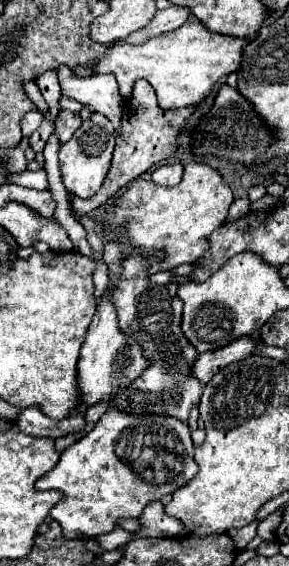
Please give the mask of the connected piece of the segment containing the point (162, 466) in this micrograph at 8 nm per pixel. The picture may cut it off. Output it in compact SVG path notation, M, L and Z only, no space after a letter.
M109 408L97 426L85 434L81 440L71 444L59 458L57 466L37 480L39 490L61 490L65 494L51 516L63 528L67 540L91 538L115 530L119 520L139 518L149 502L161 500L165 494L173 494L177 488L187 484L197 474L197 464L193 460L193 442L187 424L171 416L131 416L117 408Z

